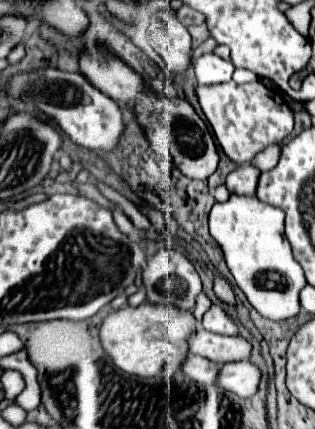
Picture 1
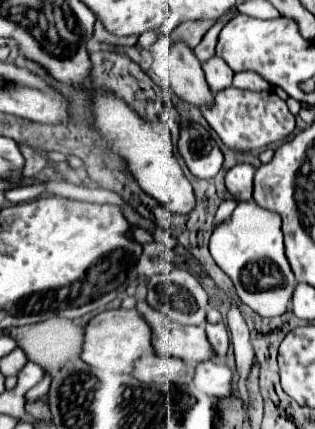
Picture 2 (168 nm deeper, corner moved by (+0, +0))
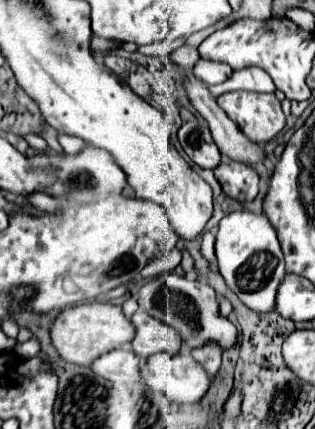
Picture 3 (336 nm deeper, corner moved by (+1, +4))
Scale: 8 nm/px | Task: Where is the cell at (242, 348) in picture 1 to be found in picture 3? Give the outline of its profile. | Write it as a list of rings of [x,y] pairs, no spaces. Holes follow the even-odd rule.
[[[137,311],[131,317],[131,323],[135,327],[135,337],[131,339],[131,349],[139,357],[147,357],[159,351],[167,351],[169,355],[177,355],[181,349],[179,337],[171,327],[163,327],[159,319],[151,319],[145,311]]]

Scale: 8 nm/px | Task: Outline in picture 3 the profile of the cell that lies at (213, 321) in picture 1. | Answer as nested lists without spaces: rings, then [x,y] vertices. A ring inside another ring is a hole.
[[[207,343],[207,347],[197,347],[191,351],[191,357],[203,365],[203,369],[207,371],[209,377],[215,377],[219,367],[221,367],[221,351],[219,347],[211,347],[211,343]]]

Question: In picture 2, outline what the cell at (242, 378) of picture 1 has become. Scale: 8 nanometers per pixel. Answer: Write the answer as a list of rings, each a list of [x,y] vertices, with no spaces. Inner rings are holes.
[[[210,359],[210,361],[202,361],[196,367],[194,385],[212,397],[230,397],[232,377],[234,371],[222,359]]]

